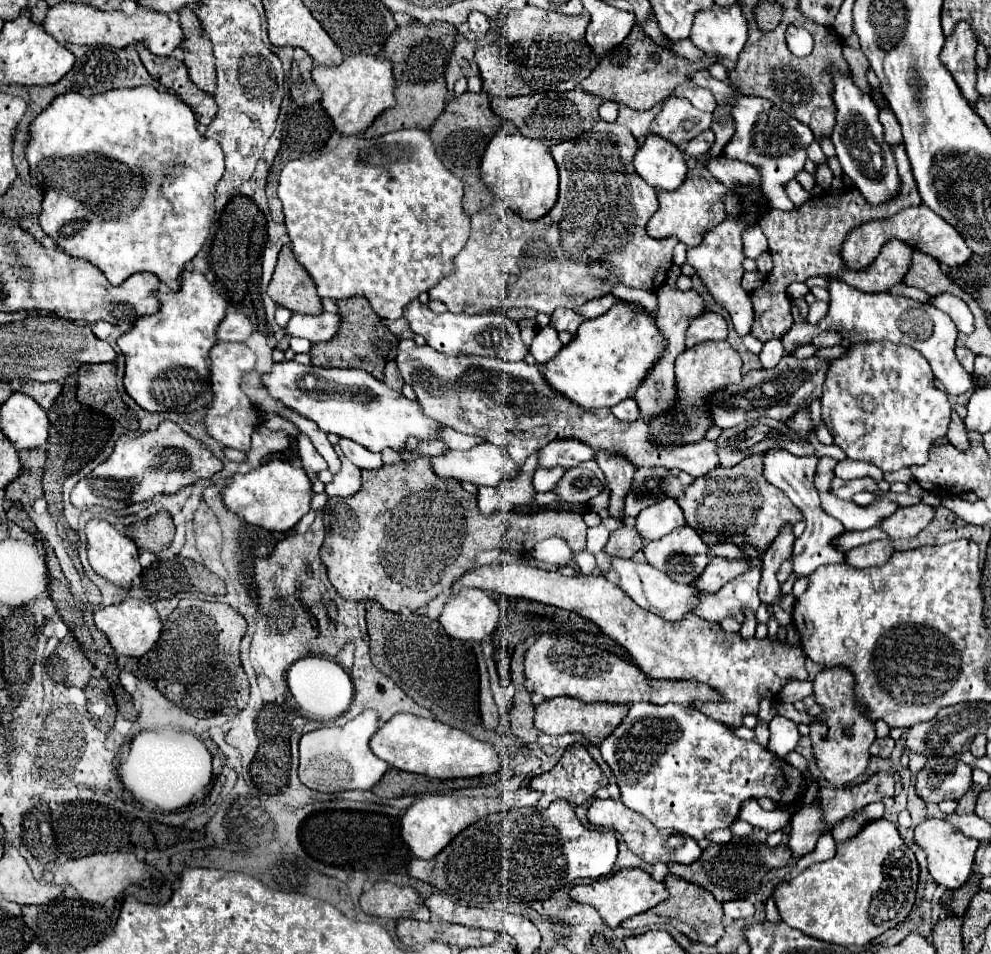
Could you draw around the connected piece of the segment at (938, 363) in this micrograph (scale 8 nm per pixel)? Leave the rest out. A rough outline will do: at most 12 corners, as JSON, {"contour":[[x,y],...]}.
{"contour":[[829,277],[829,315],[793,325],[785,351],[821,331],[917,349],[949,395],[973,389],[951,317]]}

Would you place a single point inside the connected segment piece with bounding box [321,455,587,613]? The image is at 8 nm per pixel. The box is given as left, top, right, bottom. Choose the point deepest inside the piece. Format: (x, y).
(404, 538)

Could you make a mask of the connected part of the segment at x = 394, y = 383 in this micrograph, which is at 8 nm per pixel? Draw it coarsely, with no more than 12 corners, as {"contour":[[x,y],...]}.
{"contour":[[395,361],[385,365],[385,379],[391,389],[401,391],[403,377]]}

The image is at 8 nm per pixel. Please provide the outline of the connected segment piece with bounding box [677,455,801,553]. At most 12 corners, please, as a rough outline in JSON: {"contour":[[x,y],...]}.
{"contour":[[763,455],[717,467],[677,499],[707,547],[765,553],[801,511]]}

